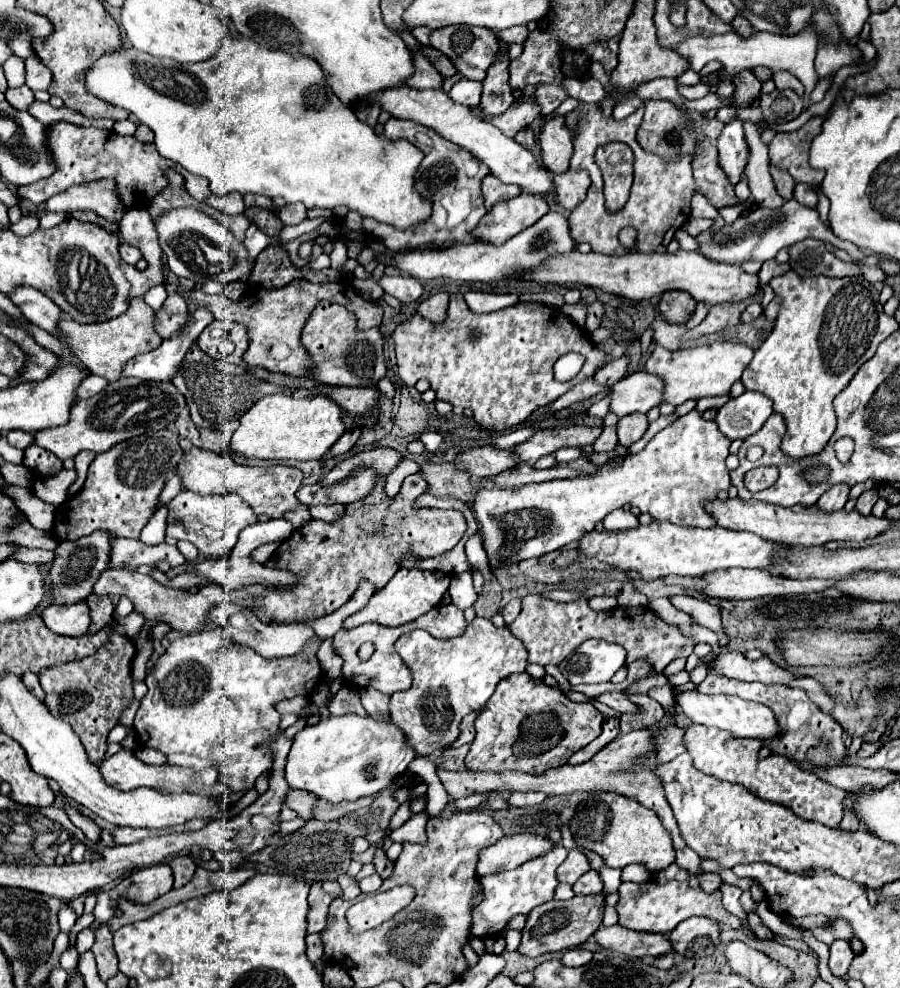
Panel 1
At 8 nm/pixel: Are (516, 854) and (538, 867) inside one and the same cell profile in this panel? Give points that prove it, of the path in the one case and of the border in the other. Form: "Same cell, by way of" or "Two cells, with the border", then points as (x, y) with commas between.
Two cells, with the border (478, 877), (502, 872), (503, 870), (514, 870), (521, 866), (521, 864), (542, 856), (554, 844)

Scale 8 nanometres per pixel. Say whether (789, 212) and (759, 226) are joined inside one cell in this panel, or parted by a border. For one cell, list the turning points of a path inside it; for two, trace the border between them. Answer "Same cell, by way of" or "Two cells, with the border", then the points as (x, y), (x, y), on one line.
Same cell, by way of (774, 218)

